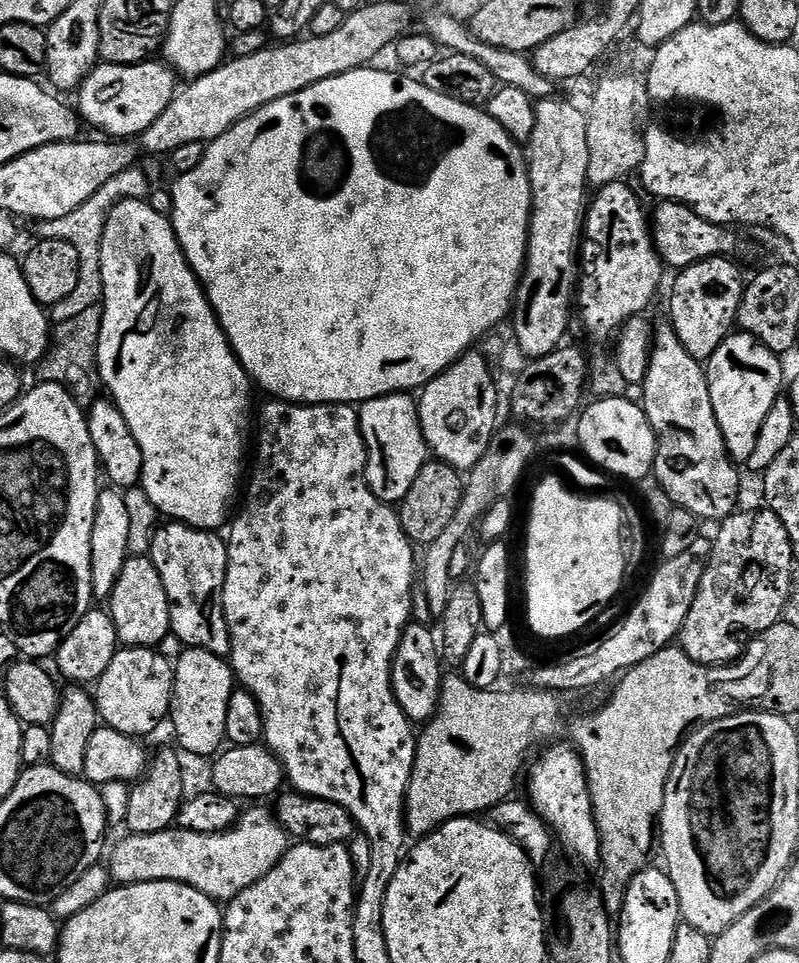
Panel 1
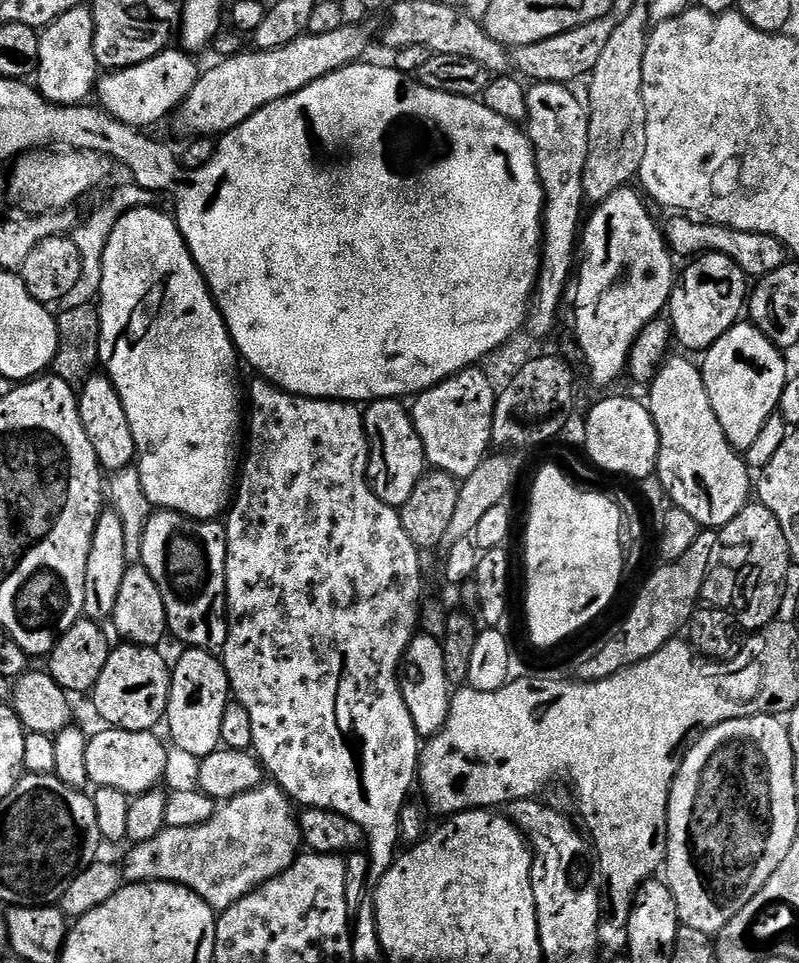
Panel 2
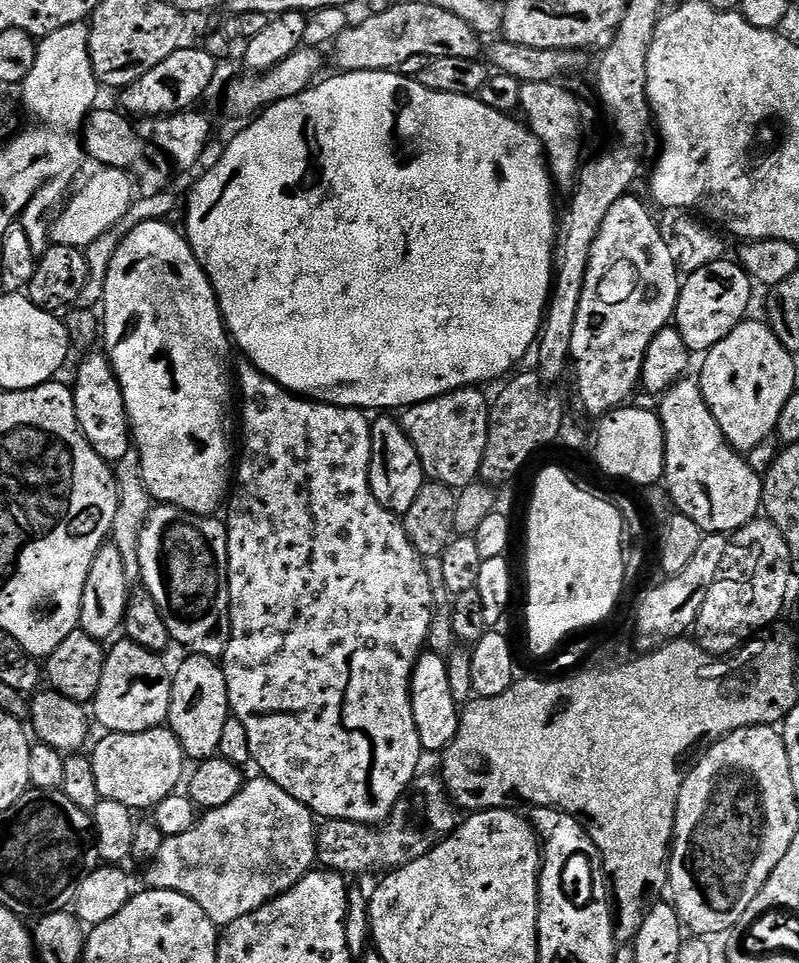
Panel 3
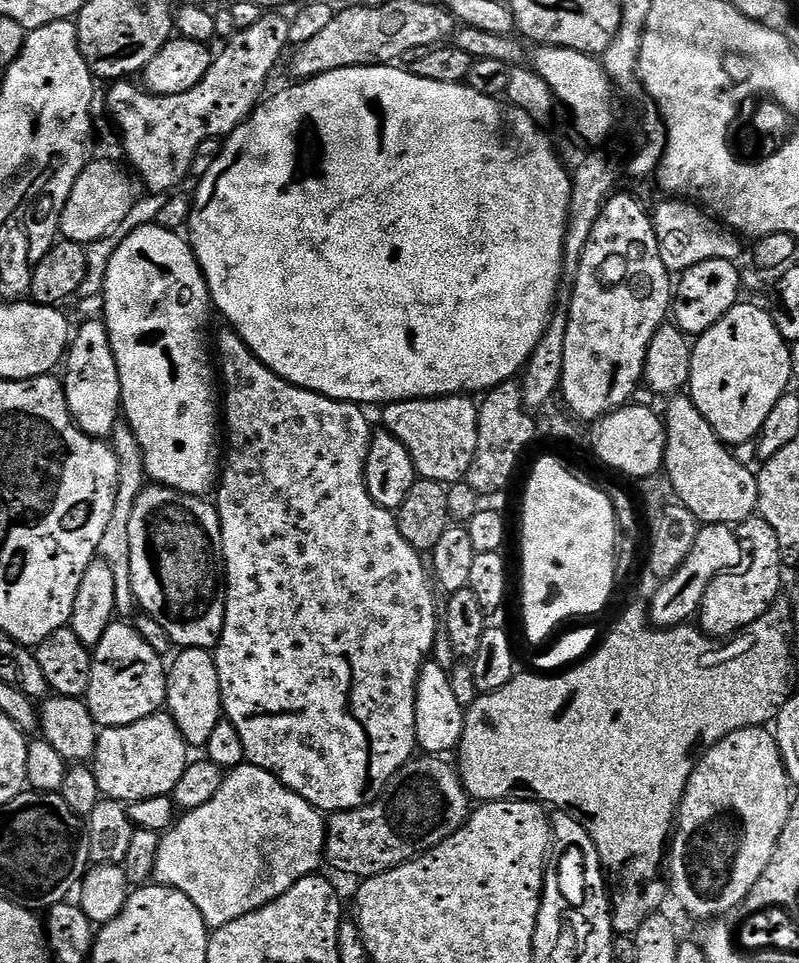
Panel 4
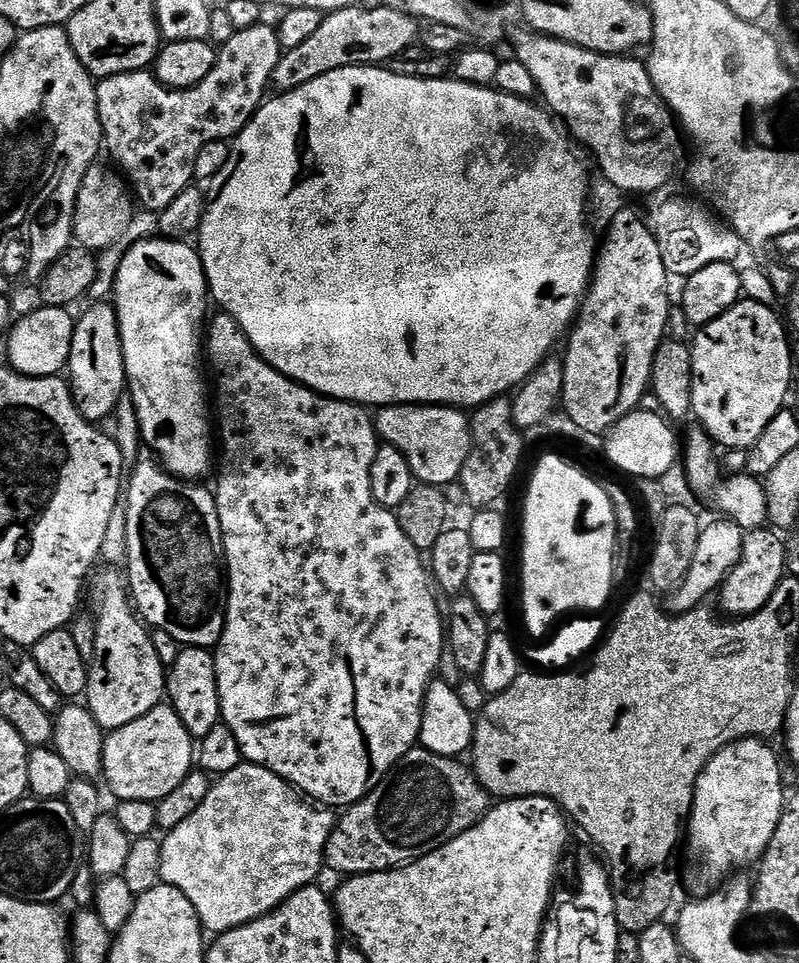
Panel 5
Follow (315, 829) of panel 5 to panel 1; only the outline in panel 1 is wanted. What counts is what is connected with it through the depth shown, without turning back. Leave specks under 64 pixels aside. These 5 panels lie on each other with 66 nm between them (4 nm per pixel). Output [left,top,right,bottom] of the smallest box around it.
[110,806,290,902]

